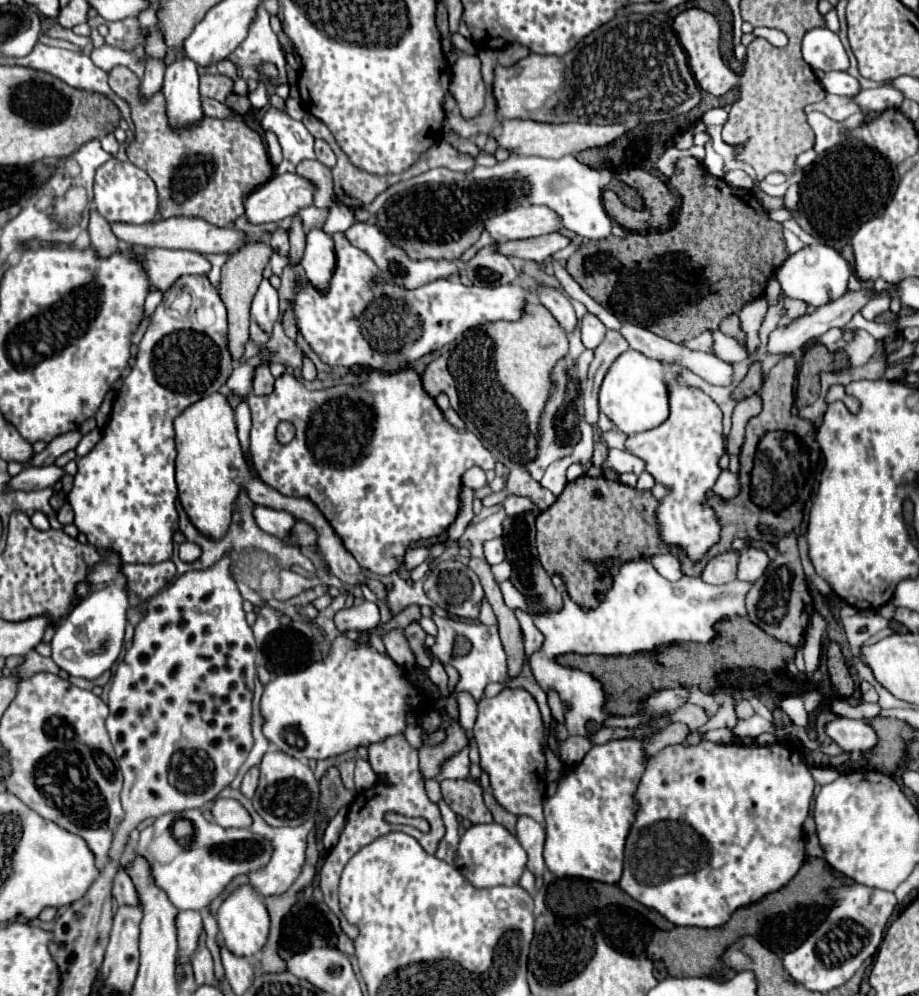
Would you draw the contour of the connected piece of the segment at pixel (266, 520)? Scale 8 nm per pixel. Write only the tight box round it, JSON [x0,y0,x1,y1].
[253,505,295,539]

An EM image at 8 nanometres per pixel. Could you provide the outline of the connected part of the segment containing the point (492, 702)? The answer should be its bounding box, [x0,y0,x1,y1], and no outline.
[473,687,545,823]

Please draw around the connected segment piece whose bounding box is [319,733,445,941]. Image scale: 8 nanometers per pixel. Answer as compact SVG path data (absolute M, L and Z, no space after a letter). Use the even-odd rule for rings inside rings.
M397 733L397 735L391 735L383 741L377 741L377 743L371 743L367 747L369 751L369 763L371 763L371 769L373 773L377 775L377 781L373 787L369 787L367 791L361 791L355 801L349 805L349 811L347 811L347 825L345 829L341 831L341 837L337 841L337 845L329 851L327 859L323 861L323 867L321 867L321 873L319 873L319 887L323 891L323 899L325 899L325 905L341 919L341 929L347 933L347 937L351 941L355 941L357 937L357 927L347 923L347 919L343 917L343 913L339 911L339 901L337 901L337 887L339 887L339 877L343 873L343 867L347 865L347 861L365 845L369 845L371 841L375 841L377 837L381 835L387 835L391 831L403 831L411 837L415 837L419 841L419 845L427 851L427 853L435 853L435 849L439 847L439 841L443 839L443 833L445 833L445 825L443 825L443 819L441 819L441 813L439 813L439 807L435 803L431 803L427 797L425 797L425 781L423 781L423 775L421 775L421 769L419 769L419 749L411 747L405 739L403 733ZM387 811L397 811L399 815L405 815L405 817L425 817L431 825L431 831L429 833L421 833L419 829L415 827L409 827L409 825L391 825L385 821L385 813Z

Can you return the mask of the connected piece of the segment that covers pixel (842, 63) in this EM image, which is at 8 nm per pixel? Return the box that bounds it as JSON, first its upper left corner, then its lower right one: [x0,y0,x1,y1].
[801,27,849,71]

